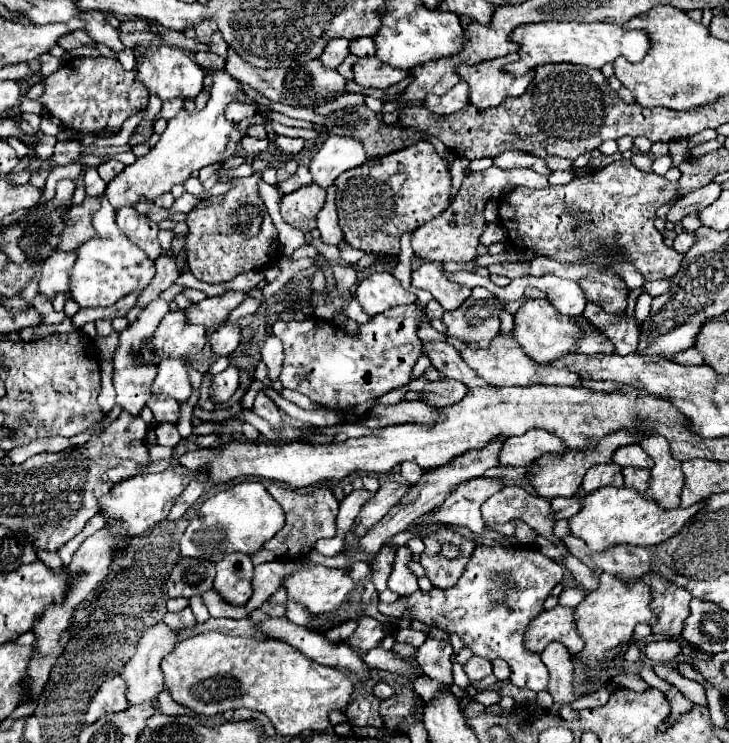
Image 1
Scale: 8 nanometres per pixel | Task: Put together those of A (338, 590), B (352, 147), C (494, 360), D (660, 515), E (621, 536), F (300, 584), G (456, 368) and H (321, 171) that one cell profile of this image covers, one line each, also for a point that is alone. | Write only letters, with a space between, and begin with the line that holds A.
A F
B H
C
D E
G

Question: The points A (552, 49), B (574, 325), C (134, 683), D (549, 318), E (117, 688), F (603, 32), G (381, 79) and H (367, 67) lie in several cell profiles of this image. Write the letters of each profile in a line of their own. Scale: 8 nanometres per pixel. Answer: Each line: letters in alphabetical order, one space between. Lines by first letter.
A F
B D
C
E
G H

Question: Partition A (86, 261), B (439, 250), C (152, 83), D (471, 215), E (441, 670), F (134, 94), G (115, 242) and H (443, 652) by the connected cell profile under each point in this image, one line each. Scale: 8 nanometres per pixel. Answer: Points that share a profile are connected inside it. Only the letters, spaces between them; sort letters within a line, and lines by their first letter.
A G
B D
C
E H
F

